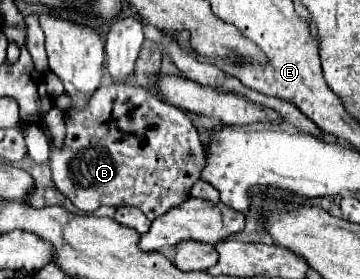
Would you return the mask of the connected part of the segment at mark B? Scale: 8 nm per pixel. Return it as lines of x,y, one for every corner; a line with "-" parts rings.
103,83
97,93
89,97
85,107
69,109
69,115
65,115
65,127
65,141
51,151
49,165
55,187
81,211
91,213
101,205
135,205
153,221
171,207
183,203
189,197
193,183
199,181
205,153
197,129
181,109
163,103
145,87
131,83

